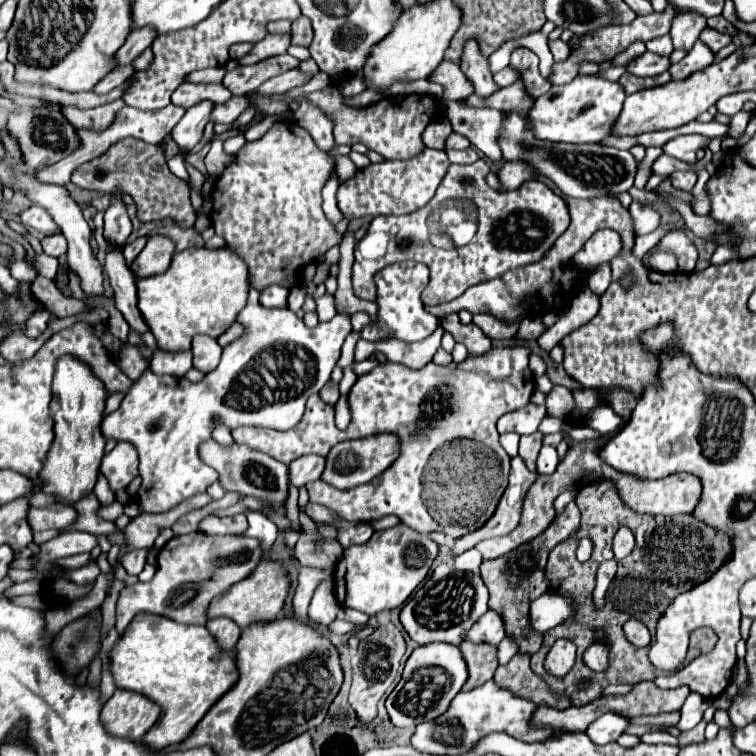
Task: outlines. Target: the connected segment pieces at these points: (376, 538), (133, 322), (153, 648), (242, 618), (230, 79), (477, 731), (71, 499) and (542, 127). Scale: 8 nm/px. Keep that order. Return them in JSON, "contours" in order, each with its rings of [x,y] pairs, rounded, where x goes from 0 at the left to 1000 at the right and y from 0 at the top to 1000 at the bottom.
{"contours":[[[[537,694],[511,702],[495,702],[487,718],[455,726],[455,734],[442,758],[444,790],[452,803],[474,806],[484,813],[497,813],[508,806],[532,803],[542,784],[566,761],[577,731],[579,721],[566,708],[558,708]]],[[[140,321],[140,345],[138,345],[138,361],[143,364],[146,380],[151,385],[151,398],[169,430],[190,440],[196,433],[190,433],[190,422],[185,422],[185,411],[180,406],[180,366],[169,358],[169,351],[164,345],[161,329],[153,327],[151,321]]],[[[185,811],[175,819],[164,840],[151,851],[146,861],[146,890],[151,896],[151,903],[156,911],[177,914],[206,933],[212,933],[214,946],[192,972],[190,985],[214,991],[228,983],[238,983],[241,978],[249,975],[249,970],[257,964],[257,959],[270,948],[270,943],[296,919],[315,898],[312,888],[312,866],[291,861],[283,843],[275,837],[270,827],[238,827],[217,813],[204,813],[204,811]]],[[[347,739],[344,747],[320,769],[310,771],[296,787],[286,790],[278,803],[275,803],[275,819],[286,819],[286,816],[302,816],[307,819],[317,832],[331,829],[336,824],[357,824],[365,819],[365,813],[370,811],[378,784],[381,784],[384,769],[378,763],[378,755],[370,745],[365,742],[352,742]]],[[[376,70],[354,75],[336,86],[317,86],[296,99],[294,112],[307,120],[307,126],[325,126],[331,120],[339,120],[349,107],[354,107],[362,99],[370,99],[386,89],[394,89],[394,78]]],[[[643,901],[640,906],[635,906],[624,914],[608,914],[598,925],[593,940],[579,954],[556,956],[556,962],[550,962],[550,967],[545,972],[545,988],[558,996],[571,996],[571,999],[608,999],[608,996],[616,996],[619,991],[624,991],[624,985],[635,975],[640,975],[651,967],[672,970],[680,978],[698,980],[698,983],[720,980],[722,975],[730,972],[730,967],[725,962],[709,964],[701,959],[706,935],[709,935],[709,930],[680,922],[677,917],[672,917],[672,911],[659,909],[653,901]]],[[[82,470],[74,478],[66,533],[66,552],[71,554],[71,586],[63,599],[63,612],[58,612],[58,623],[53,626],[53,634],[58,636],[58,649],[71,652],[85,668],[101,665],[127,642],[140,589],[132,570],[140,528],[143,517],[138,504],[122,493],[122,485],[116,480],[98,470]]],[[[765,99],[751,112],[730,112],[730,118],[706,134],[698,149],[704,171],[714,184],[746,187],[746,189],[794,189],[812,179],[812,163],[823,147],[828,124],[820,110],[788,104],[780,99]]]]}

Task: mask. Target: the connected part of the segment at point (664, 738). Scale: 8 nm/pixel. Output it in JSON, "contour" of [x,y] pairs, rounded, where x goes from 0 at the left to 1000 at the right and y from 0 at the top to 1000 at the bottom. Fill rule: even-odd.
{"contour":[[[870,967],[870,970],[854,970],[847,975],[852,983],[884,983],[884,985],[897,985],[897,978],[886,970]]]}

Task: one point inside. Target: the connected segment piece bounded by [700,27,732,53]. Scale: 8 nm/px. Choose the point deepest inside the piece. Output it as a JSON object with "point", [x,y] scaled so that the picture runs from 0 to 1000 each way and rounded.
{"point":[944,52]}

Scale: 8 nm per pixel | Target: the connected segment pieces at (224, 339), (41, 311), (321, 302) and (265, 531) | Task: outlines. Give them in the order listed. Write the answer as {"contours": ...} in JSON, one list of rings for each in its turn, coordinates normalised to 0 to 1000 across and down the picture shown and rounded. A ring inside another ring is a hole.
{"contours":[[[[310,426],[294,443],[287,447],[288,454],[294,460],[303,456],[307,451],[319,446],[323,440],[323,434],[315,426]]],[[[56,403],[44,414],[42,419],[34,426],[33,443],[38,447],[52,446],[61,435],[67,414]]],[[[429,388],[426,393],[418,393],[418,411],[421,411],[423,425],[437,425],[447,414],[444,401],[442,401],[442,390]]],[[[328,676],[325,677],[325,683],[329,698],[319,708],[341,712],[347,717],[345,724],[348,733],[351,733],[364,717],[368,698],[360,692],[360,689],[341,677]]]]}

